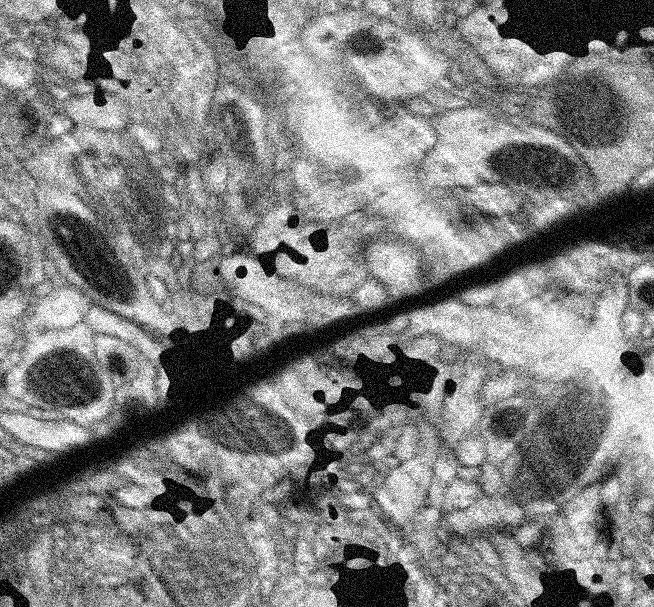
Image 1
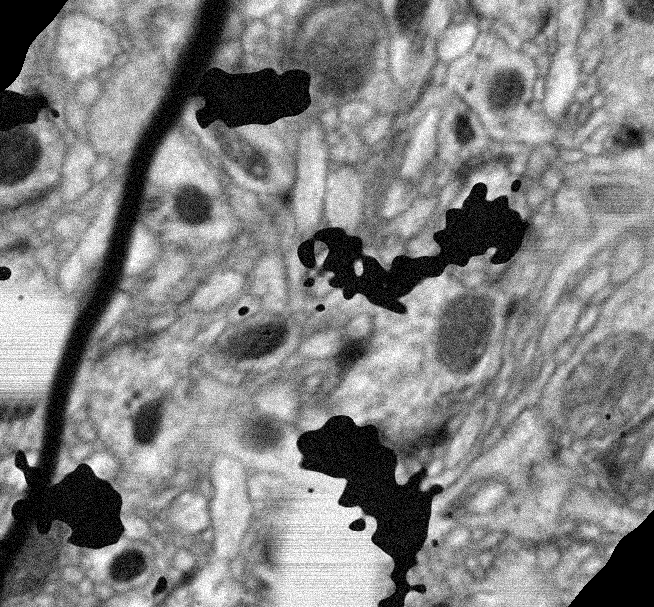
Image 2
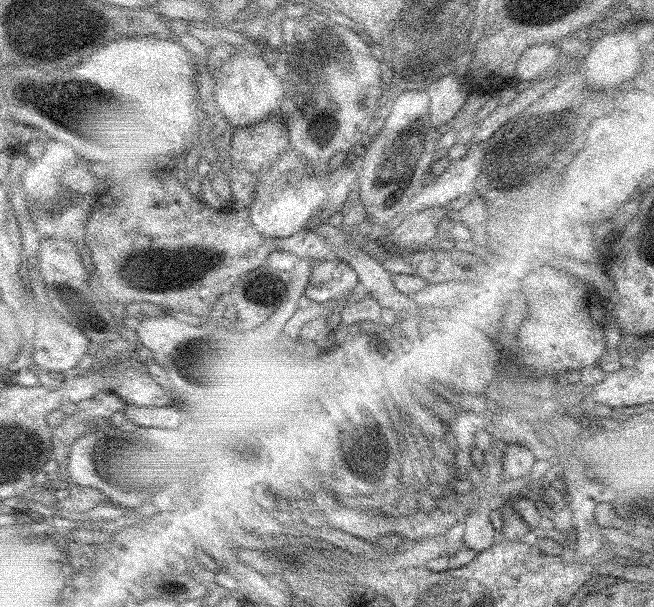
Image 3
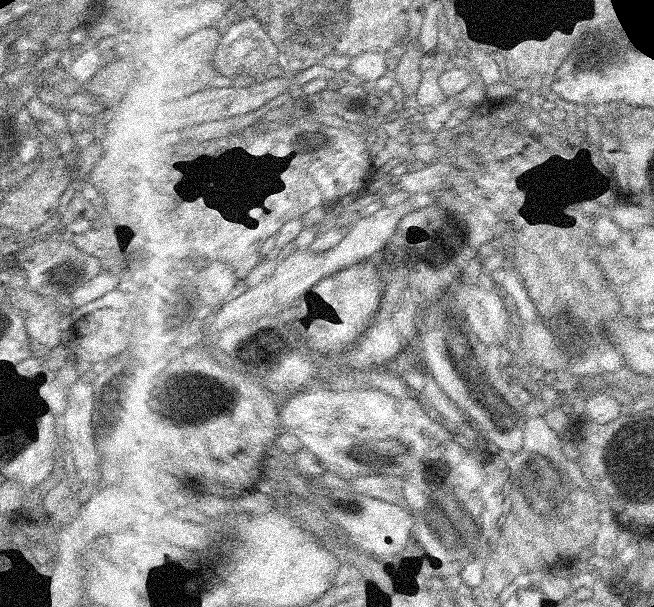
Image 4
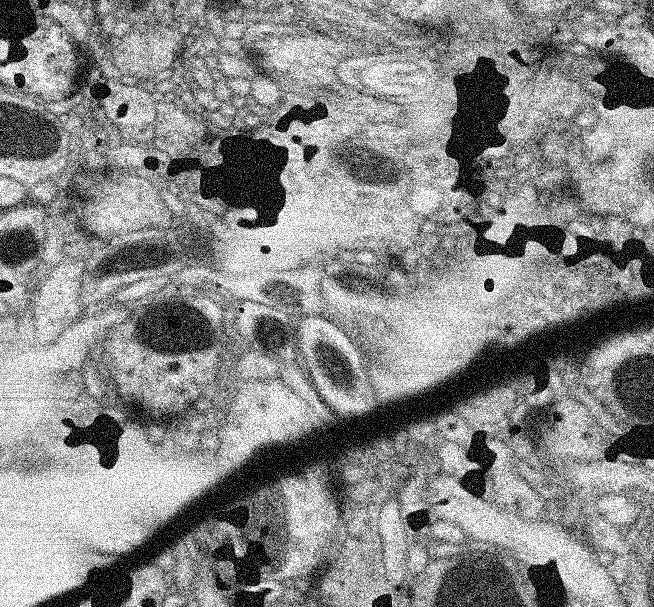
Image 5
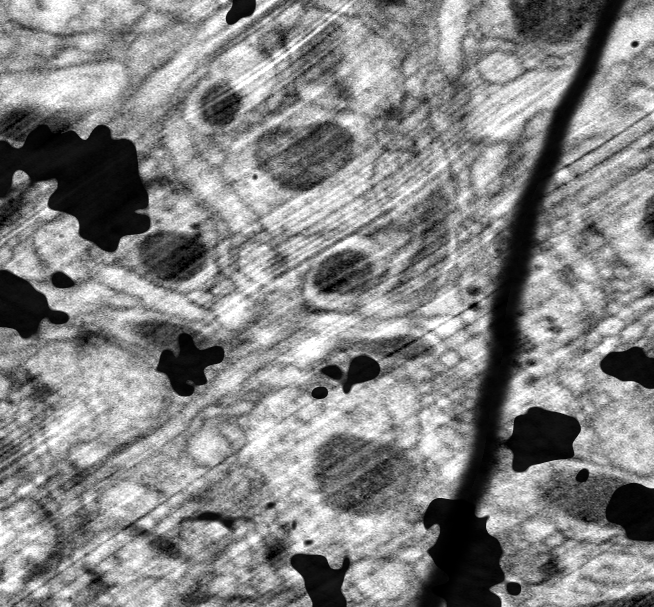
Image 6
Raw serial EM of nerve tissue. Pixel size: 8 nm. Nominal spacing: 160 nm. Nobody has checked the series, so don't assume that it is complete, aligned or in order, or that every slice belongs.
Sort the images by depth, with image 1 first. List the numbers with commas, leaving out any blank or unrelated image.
1, 2, 3, 4, 5, 6

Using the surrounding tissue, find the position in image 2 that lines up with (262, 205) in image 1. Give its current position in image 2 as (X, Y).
(252, 169)

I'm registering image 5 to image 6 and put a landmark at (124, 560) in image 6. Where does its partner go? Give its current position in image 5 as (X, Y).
(134, 58)

